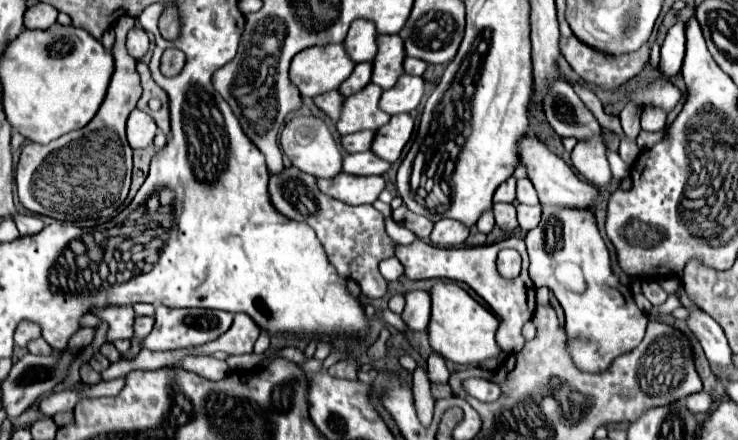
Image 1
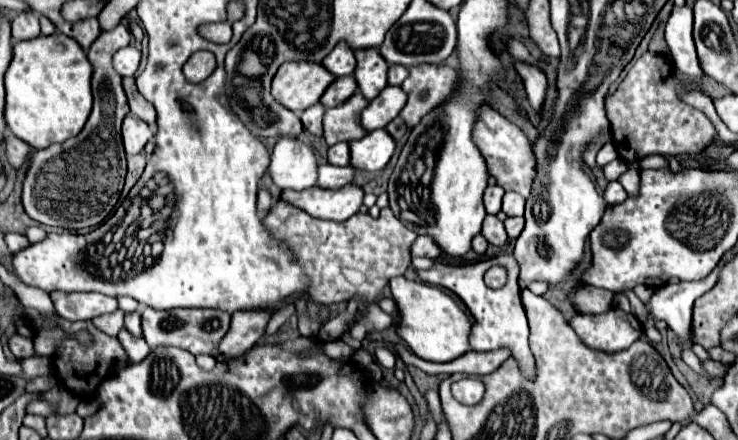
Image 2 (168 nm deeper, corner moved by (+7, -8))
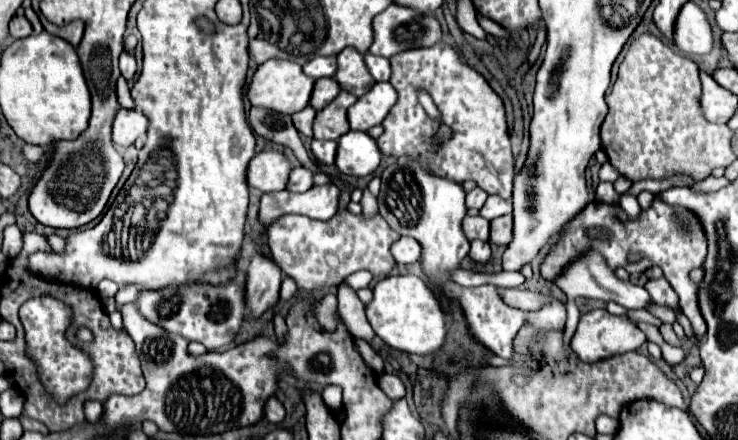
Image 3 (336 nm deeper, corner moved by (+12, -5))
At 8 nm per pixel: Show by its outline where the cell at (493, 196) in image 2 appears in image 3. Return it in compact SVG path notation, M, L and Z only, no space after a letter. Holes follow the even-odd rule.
M480 188L470 190L470 192L466 194L466 208L470 208L470 210L480 210L480 208L484 206L486 198L488 198L488 194L484 194L484 190L480 190Z

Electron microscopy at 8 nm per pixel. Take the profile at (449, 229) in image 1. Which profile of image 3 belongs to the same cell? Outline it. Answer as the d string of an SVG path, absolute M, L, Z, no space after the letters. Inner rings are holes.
M404 236L392 244L390 252L398 264L414 264L420 258L420 244Z

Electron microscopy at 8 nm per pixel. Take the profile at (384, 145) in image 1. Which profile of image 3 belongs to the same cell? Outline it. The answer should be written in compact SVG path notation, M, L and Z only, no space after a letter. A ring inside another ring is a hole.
M348 132L338 140L336 168L346 176L368 176L380 164L380 150L376 140L366 132Z

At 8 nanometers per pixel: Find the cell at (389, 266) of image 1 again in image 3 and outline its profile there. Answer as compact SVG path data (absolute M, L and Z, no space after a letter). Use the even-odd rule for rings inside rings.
M386 276L376 282L372 302L366 306L368 322L374 332L390 346L408 354L434 354L446 340L446 316L428 288L418 276Z

